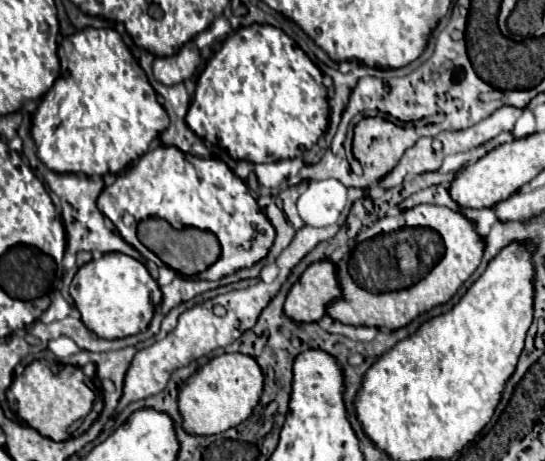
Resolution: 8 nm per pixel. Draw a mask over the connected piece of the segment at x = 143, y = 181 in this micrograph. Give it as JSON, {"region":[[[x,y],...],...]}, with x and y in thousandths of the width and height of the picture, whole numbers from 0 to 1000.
{"region":[[[295,315],[281,328],[266,332],[233,371],[218,375],[215,393],[207,401],[193,406],[178,436],[182,436],[178,445],[182,445],[185,462],[207,479],[215,505],[248,540],[255,536],[251,518],[248,518],[248,492],[255,479],[262,479],[270,471],[295,471],[295,475],[317,484],[321,497],[361,492],[361,497],[394,505],[406,527],[406,562],[361,597],[361,605],[376,605],[376,610],[402,610],[406,601],[413,601],[428,588],[468,575],[472,566],[479,566],[490,553],[490,544],[497,540],[501,518],[505,518],[501,488],[494,484],[494,475],[472,445],[468,427],[457,419],[457,408],[448,390],[435,384],[409,349],[398,343],[372,345],[336,332],[328,323],[317,323],[317,317]]]}

